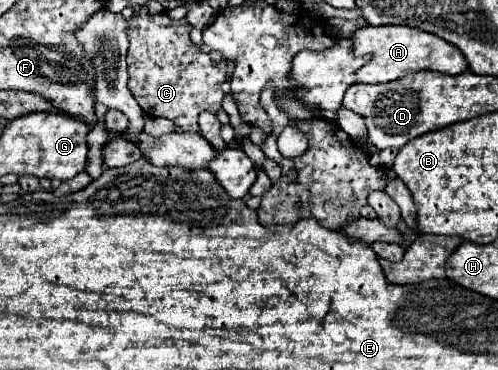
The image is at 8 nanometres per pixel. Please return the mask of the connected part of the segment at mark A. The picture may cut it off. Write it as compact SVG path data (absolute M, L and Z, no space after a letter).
M405 25L365 27L359 29L351 39L353 39L355 55L373 55L373 59L357 71L359 83L367 83L367 85L389 83L417 71L437 71L445 75L455 75L455 73L465 73L469 69L463 53L455 45L421 29L413 29Z

